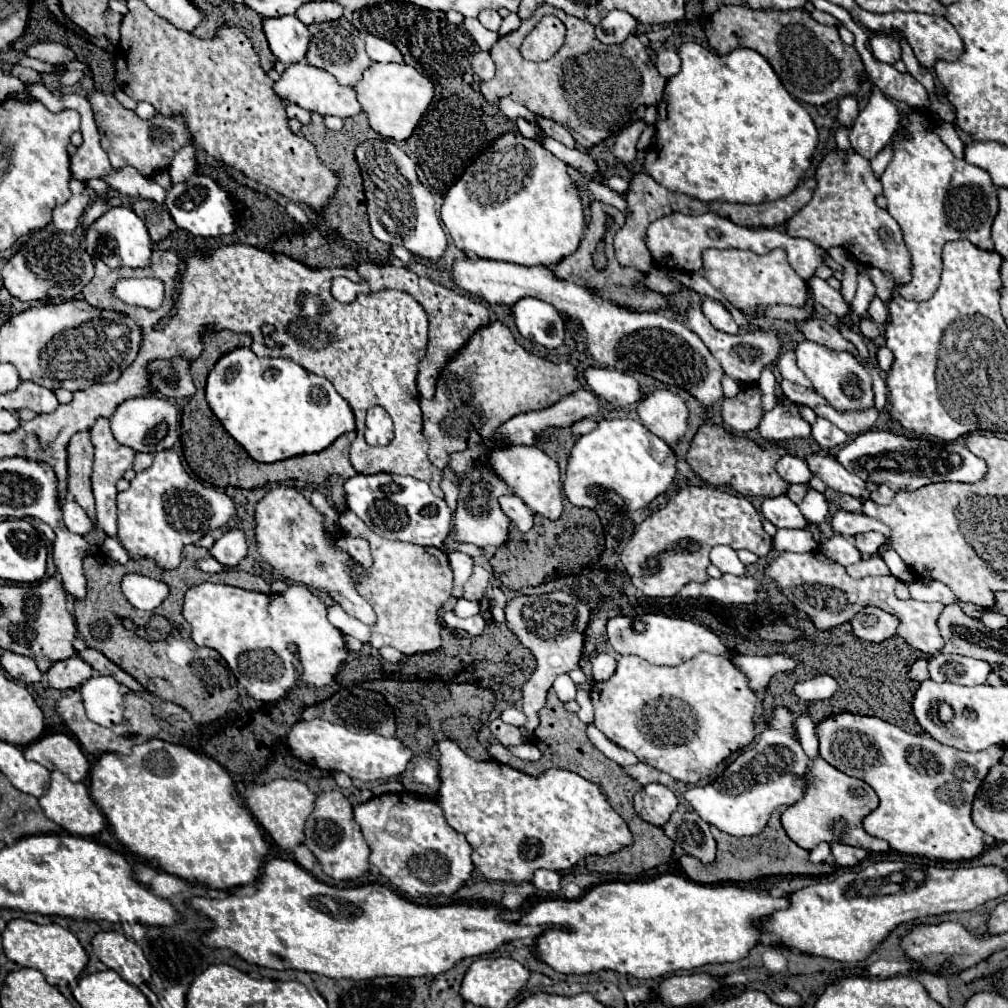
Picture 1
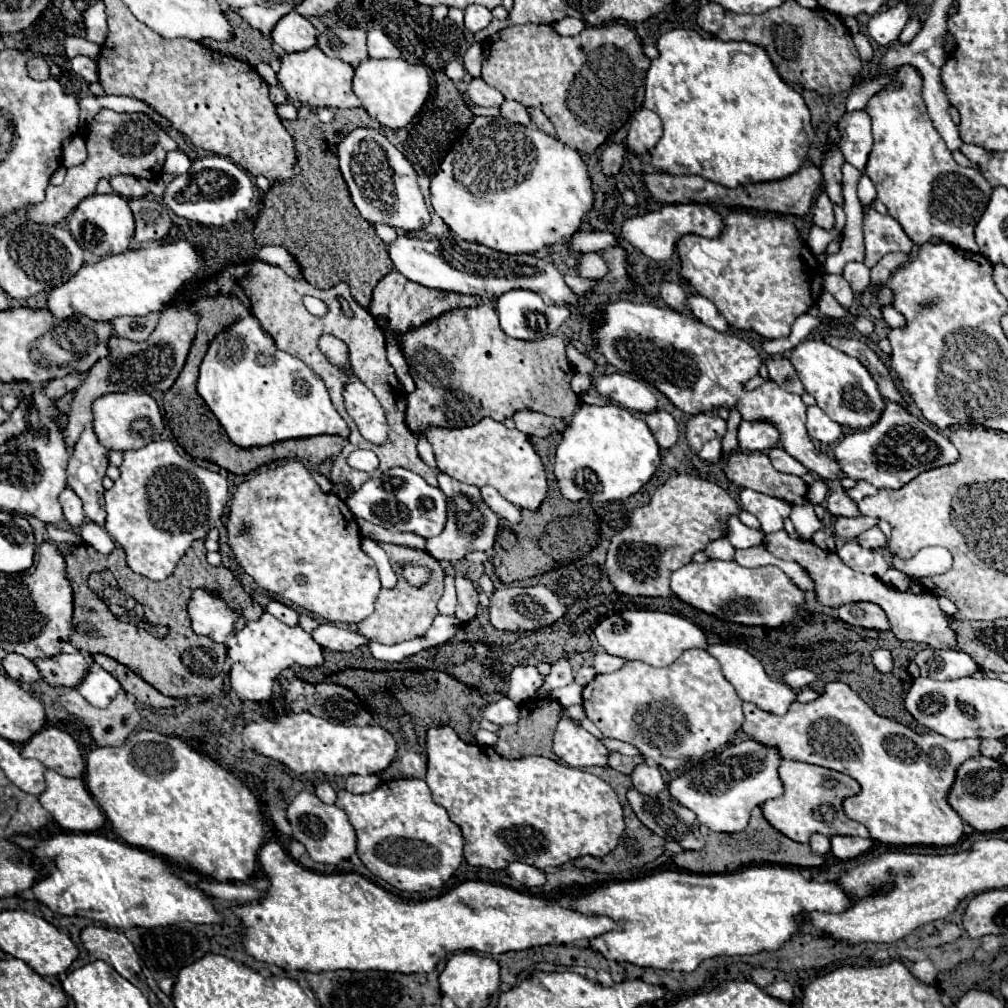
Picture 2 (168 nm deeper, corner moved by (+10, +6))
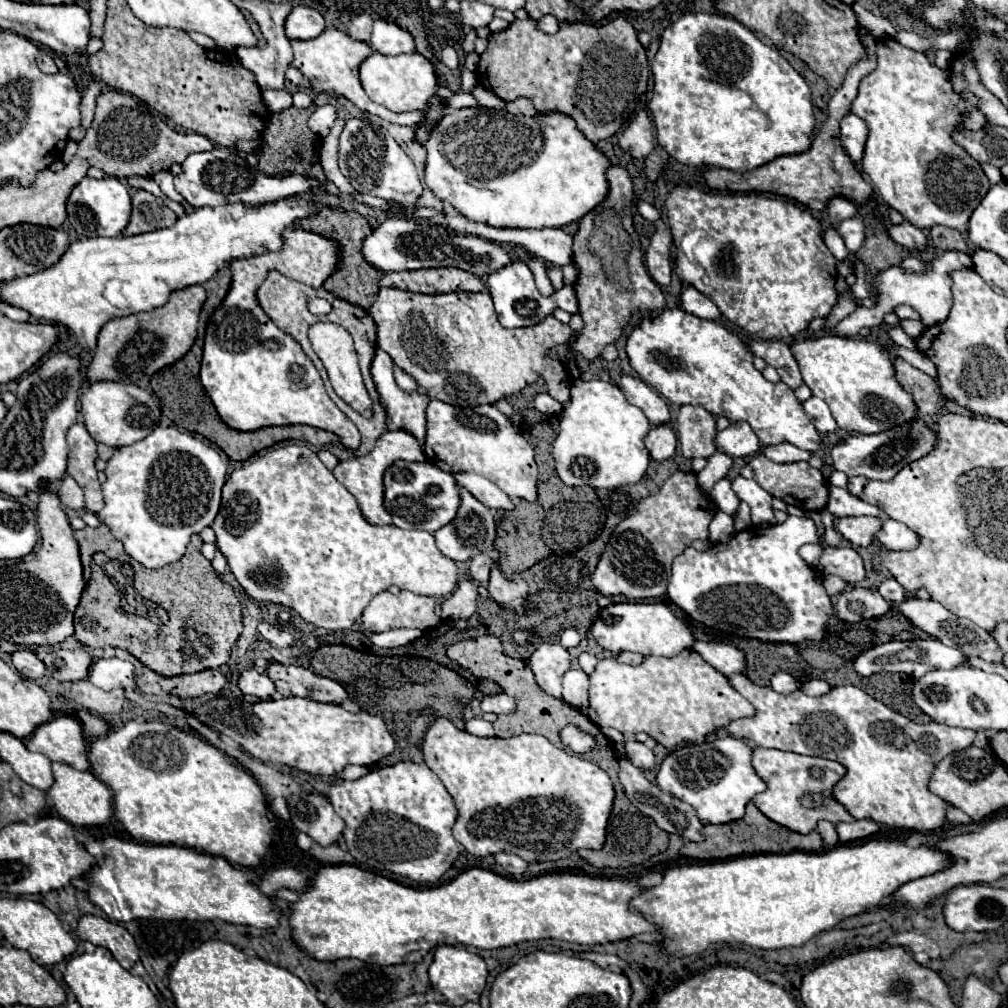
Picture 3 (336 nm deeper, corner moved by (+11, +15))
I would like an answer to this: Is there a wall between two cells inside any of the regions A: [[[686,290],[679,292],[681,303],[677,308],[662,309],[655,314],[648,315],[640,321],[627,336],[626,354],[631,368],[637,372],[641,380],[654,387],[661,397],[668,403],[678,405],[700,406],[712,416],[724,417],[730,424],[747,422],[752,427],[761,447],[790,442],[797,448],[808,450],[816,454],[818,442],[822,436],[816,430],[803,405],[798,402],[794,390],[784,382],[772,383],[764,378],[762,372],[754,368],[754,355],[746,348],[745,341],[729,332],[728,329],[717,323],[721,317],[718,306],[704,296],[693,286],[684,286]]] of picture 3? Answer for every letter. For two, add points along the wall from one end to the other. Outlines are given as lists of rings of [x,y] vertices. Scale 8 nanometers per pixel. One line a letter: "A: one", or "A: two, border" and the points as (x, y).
A: two, border (678, 307), (703, 319), (715, 321)

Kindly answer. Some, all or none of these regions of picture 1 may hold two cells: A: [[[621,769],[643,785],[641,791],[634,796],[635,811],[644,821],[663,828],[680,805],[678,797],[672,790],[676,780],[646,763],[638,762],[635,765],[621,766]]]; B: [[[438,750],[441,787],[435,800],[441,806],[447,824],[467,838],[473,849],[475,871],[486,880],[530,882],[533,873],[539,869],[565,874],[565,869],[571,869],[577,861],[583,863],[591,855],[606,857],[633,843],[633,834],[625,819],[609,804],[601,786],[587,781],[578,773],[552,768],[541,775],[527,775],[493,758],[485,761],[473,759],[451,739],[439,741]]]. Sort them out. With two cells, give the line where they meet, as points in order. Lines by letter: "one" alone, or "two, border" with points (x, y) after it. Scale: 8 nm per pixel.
A: two, border (643, 786), (651, 782), (661, 782), (671, 788)
B: one

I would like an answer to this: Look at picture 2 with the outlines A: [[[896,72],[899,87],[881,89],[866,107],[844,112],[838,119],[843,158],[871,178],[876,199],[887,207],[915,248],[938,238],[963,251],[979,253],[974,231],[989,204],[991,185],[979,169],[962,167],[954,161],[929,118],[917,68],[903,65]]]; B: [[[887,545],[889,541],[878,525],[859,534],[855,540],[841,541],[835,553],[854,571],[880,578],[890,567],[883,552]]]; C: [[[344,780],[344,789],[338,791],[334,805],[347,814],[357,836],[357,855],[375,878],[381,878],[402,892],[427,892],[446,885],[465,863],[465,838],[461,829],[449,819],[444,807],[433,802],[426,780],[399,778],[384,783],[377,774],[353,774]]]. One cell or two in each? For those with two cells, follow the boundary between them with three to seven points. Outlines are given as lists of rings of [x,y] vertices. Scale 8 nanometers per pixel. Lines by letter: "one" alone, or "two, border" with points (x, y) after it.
A: two, border (865, 108), (871, 121), (873, 141), (863, 169), (864, 171)
B: two, border (853, 540), (856, 540), (866, 548), (882, 549)
C: two, border (382, 782), (369, 792), (353, 793), (344, 790)

